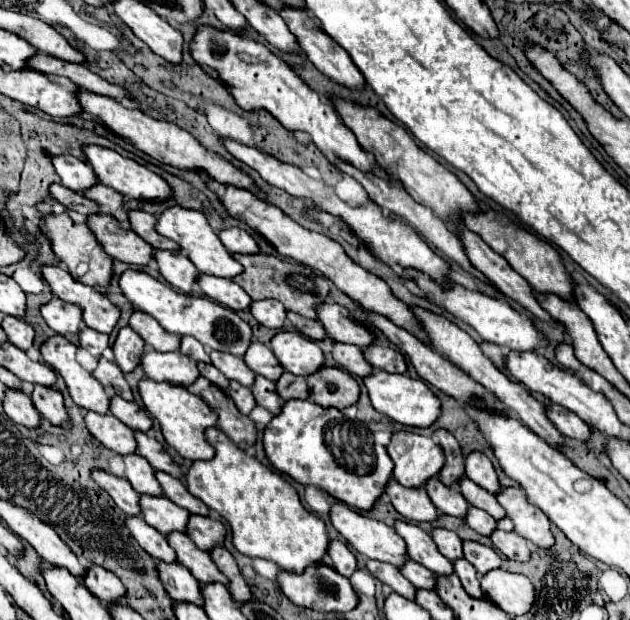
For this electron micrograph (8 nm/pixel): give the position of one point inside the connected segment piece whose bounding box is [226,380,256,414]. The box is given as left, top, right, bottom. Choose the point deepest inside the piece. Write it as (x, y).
(242, 397)

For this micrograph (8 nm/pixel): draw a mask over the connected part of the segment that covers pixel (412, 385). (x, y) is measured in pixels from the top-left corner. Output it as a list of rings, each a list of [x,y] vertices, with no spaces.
[[[378,370],[378,372],[372,372],[370,376],[364,376],[364,384],[368,388],[372,406],[380,414],[386,414],[388,418],[392,418],[394,422],[426,428],[440,414],[440,400],[434,396],[434,392],[428,388],[428,384],[424,380],[410,378],[408,374],[390,374],[390,372]]]

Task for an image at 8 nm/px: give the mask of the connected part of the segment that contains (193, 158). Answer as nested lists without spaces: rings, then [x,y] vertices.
[[[88,90],[76,92],[76,98],[78,98],[80,106],[82,106],[82,112],[90,114],[94,120],[102,122],[106,128],[110,128],[112,132],[116,132],[124,140],[132,142],[138,150],[142,150],[144,154],[152,156],[154,160],[170,164],[170,166],[176,166],[176,168],[188,168],[188,170],[202,168],[202,170],[206,170],[208,176],[212,176],[214,180],[218,180],[222,184],[232,184],[232,186],[238,186],[238,188],[246,188],[246,190],[254,192],[256,196],[266,198],[260,190],[254,188],[254,182],[252,182],[252,178],[248,174],[244,174],[238,168],[234,168],[232,164],[228,164],[222,156],[206,150],[192,134],[188,134],[180,126],[164,122],[164,120],[154,120],[154,118],[146,116],[144,112],[140,112],[138,108],[120,104],[120,102],[108,98],[108,96],[100,96],[100,94],[94,94],[94,92],[88,92]]]

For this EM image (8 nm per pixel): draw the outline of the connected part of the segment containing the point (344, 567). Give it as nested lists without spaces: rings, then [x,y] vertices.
[[[330,540],[328,552],[326,552],[326,560],[328,560],[328,564],[334,570],[338,570],[346,578],[350,578],[352,572],[356,570],[356,558],[354,558],[354,554],[340,540]]]

